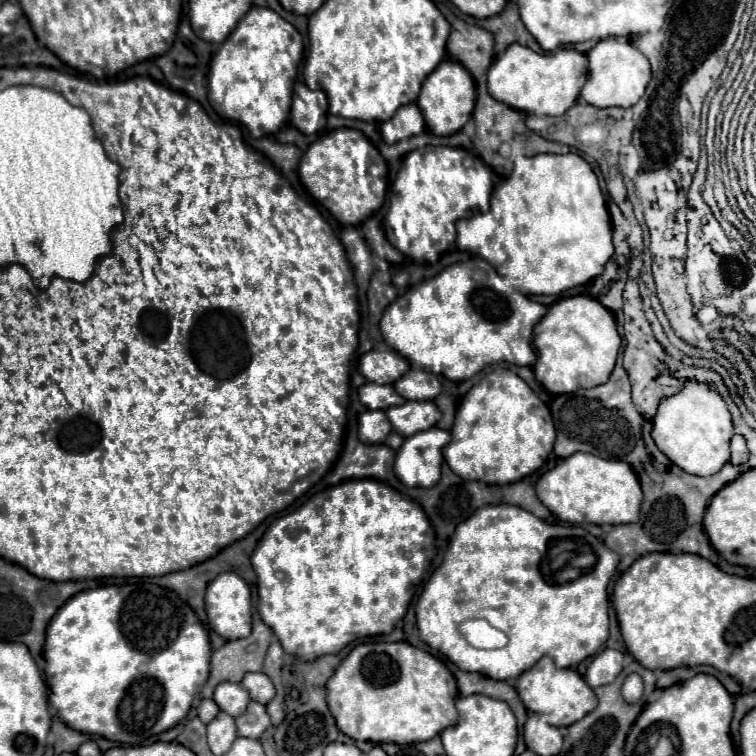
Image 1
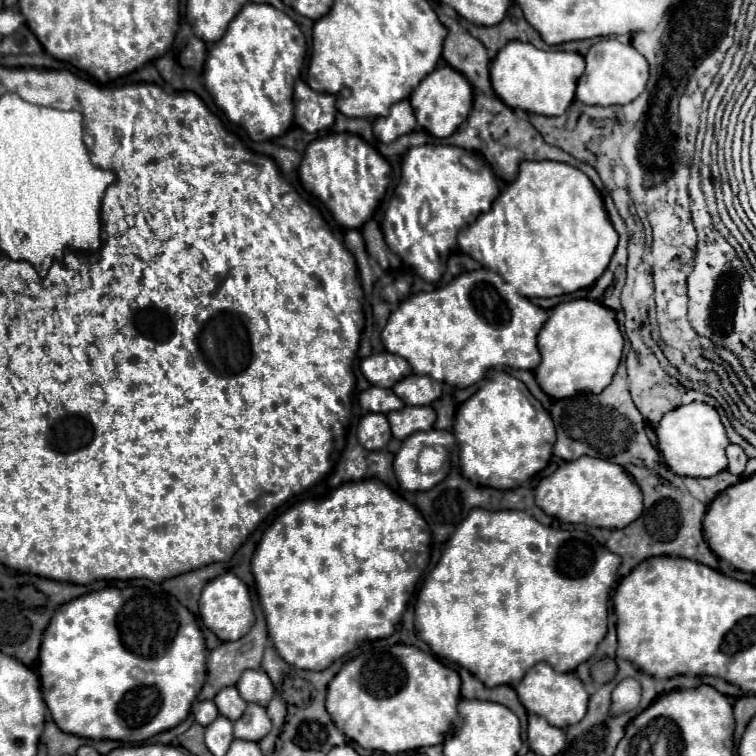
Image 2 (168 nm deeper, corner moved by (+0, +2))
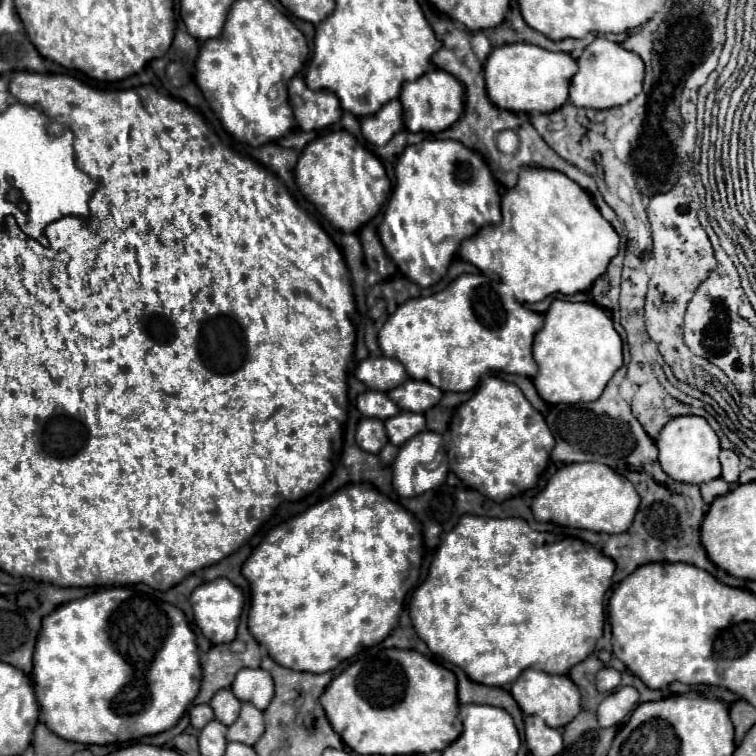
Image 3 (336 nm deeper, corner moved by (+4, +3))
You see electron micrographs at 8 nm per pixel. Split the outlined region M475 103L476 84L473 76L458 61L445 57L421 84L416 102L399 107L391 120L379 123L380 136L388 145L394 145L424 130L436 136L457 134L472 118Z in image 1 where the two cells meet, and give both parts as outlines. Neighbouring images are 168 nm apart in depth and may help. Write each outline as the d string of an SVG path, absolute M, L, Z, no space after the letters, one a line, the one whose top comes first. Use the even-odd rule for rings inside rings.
M445 57L439 66L427 75L416 100L426 130L436 136L457 134L472 118L475 103L476 84L473 76L458 61L452 61L448 57Z
M416 102L399 107L391 120L379 123L380 136L388 145L424 132L423 115Z

